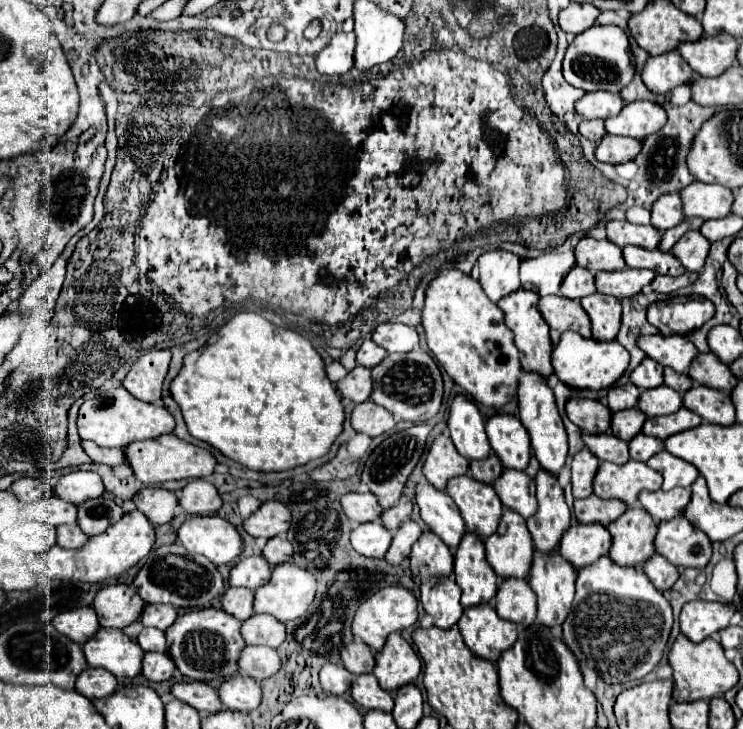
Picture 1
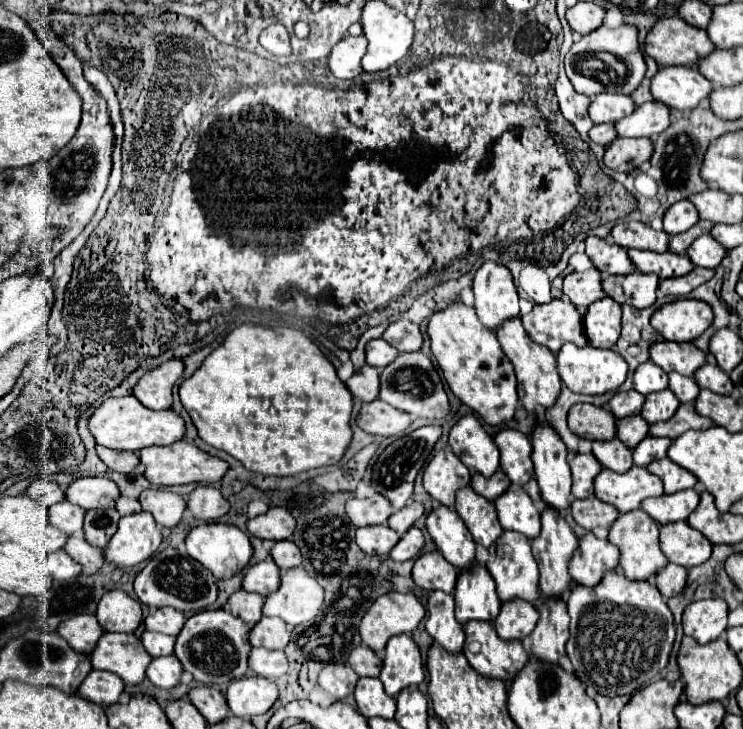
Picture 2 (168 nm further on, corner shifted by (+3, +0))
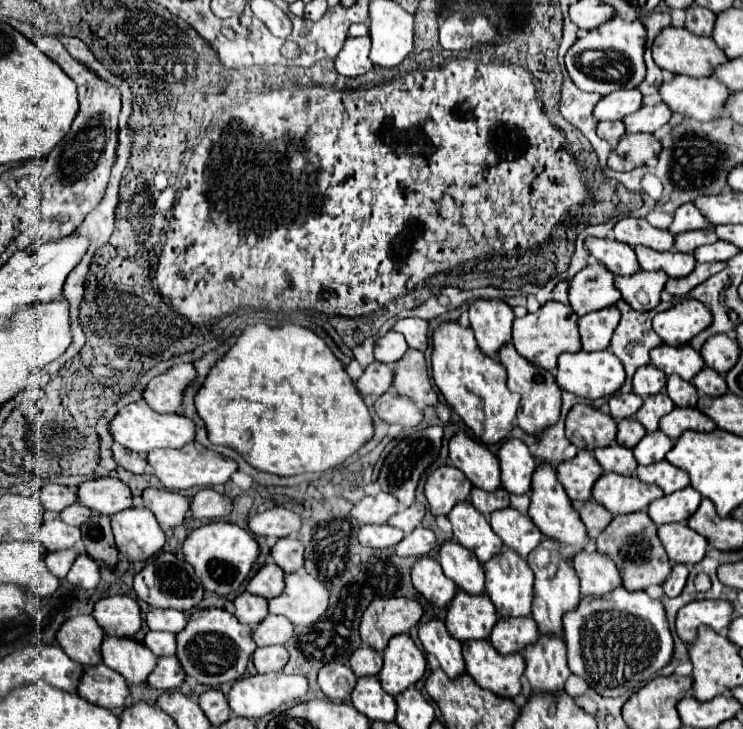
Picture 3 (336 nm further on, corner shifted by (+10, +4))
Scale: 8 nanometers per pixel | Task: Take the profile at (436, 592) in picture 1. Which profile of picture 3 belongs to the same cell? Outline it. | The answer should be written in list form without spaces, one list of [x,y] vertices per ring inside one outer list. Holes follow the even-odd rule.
[[[434,617],[428,623],[418,627],[418,637],[424,645],[424,651],[434,655],[440,667],[446,671],[450,679],[456,679],[464,673],[464,659],[462,659],[462,643],[458,643],[448,631],[442,619]]]

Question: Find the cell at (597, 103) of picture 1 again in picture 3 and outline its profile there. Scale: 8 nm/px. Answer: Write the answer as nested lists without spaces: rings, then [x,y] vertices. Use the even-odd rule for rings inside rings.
[[[618,89],[604,95],[594,107],[596,121],[616,121],[640,109],[642,95],[636,89]]]

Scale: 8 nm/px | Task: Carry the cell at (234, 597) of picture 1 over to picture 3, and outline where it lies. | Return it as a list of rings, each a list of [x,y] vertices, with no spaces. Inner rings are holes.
[[[244,591],[232,603],[234,603],[234,615],[238,617],[238,621],[248,623],[252,627],[258,625],[268,615],[266,599],[260,595],[252,595],[252,593]]]

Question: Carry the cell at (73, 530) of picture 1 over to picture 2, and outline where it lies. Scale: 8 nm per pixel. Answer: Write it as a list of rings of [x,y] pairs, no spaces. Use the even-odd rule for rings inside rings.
[[[69,537],[69,543],[65,545],[65,551],[77,561],[81,563],[89,573],[83,573],[83,575],[95,575],[101,571],[103,567],[103,553],[89,545],[85,539],[77,539],[77,537]]]

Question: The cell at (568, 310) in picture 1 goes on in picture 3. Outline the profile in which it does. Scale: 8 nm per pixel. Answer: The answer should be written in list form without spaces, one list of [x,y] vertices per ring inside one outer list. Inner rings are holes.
[[[548,301],[544,303],[536,313],[526,313],[524,317],[514,319],[514,331],[512,341],[516,351],[526,357],[530,363],[538,367],[546,367],[548,371],[556,367],[556,359],[562,351],[578,351],[580,347],[580,335],[578,335],[578,315],[574,315],[570,305]]]

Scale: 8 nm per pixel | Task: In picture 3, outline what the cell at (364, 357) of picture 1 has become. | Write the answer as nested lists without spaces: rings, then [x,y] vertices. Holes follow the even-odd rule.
[[[388,331],[386,335],[382,335],[382,337],[376,339],[374,359],[380,361],[380,363],[388,363],[390,365],[390,363],[398,361],[406,353],[406,349],[408,349],[406,339],[400,333]]]

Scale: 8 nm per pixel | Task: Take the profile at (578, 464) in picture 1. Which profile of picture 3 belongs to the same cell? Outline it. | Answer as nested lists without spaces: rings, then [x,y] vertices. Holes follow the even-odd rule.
[[[578,449],[574,459],[562,461],[558,467],[558,479],[564,485],[570,499],[590,499],[590,489],[594,481],[602,475],[600,463],[594,459],[592,451]]]

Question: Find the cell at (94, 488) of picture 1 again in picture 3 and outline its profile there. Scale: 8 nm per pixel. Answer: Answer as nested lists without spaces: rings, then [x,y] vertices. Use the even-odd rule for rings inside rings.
[[[88,479],[78,485],[78,503],[100,515],[114,515],[132,505],[132,493],[120,479]]]

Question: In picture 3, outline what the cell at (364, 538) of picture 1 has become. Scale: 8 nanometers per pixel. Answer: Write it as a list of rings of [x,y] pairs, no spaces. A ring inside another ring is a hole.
[[[362,525],[358,529],[358,541],[362,543],[362,547],[372,547],[372,549],[394,547],[402,541],[402,537],[404,533],[390,525]]]

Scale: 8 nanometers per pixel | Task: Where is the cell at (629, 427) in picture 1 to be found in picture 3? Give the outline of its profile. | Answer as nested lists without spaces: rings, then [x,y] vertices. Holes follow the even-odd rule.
[[[634,417],[622,419],[622,421],[618,423],[618,435],[616,435],[616,441],[618,441],[622,447],[632,449],[644,435],[646,435],[646,429],[644,429]]]

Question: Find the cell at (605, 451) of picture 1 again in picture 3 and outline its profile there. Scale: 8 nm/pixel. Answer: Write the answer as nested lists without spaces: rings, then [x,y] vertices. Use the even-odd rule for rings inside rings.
[[[616,441],[610,443],[610,447],[594,449],[594,457],[598,459],[604,471],[614,471],[620,475],[634,475],[636,459],[632,455],[632,449],[626,449],[618,445]]]

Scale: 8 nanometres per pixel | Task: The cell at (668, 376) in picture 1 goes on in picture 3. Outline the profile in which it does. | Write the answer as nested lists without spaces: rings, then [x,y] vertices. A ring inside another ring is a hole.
[[[670,375],[666,383],[666,393],[678,407],[696,407],[698,391],[690,381],[684,381],[678,375]]]

